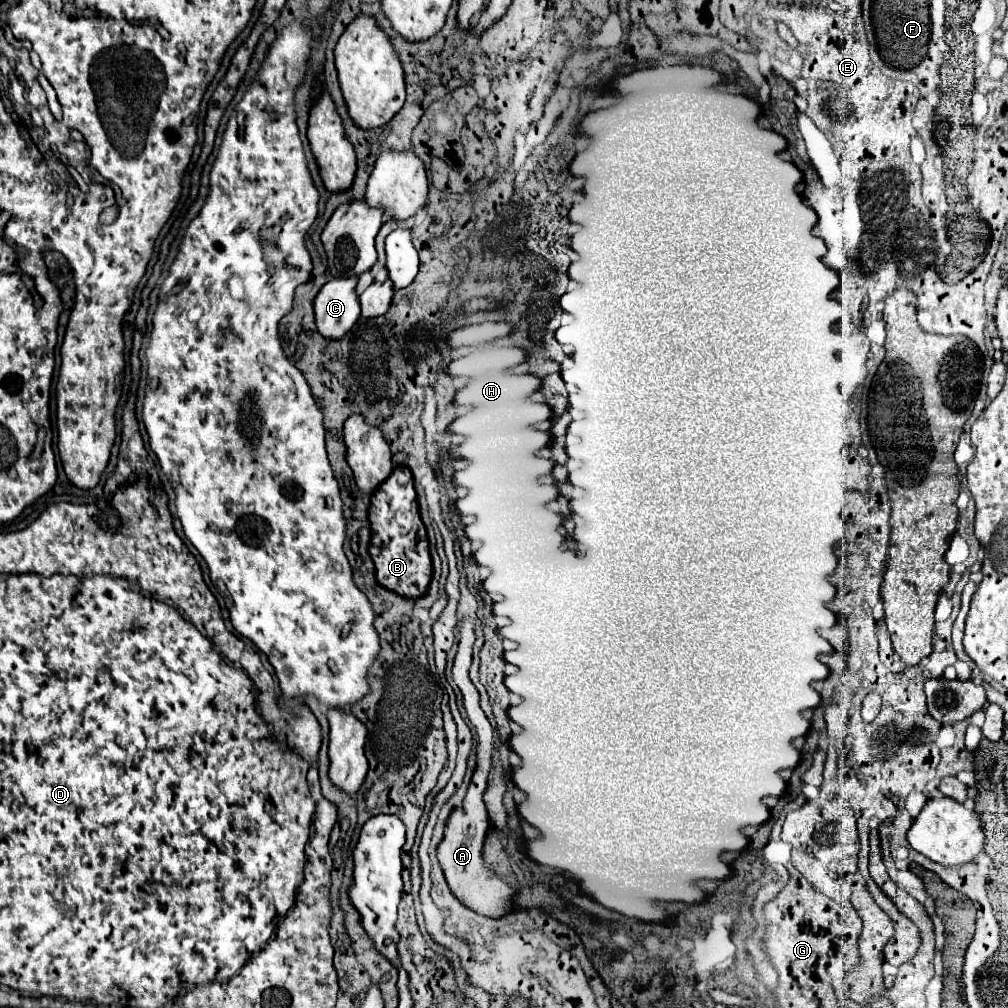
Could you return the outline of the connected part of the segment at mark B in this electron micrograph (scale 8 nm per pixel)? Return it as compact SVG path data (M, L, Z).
M397 465L393 473L379 485L379 489L373 491L369 505L369 521L371 521L369 553L375 563L377 581L403 597L421 597L429 587L433 567L429 557L427 531L419 515L413 475L407 467Z

